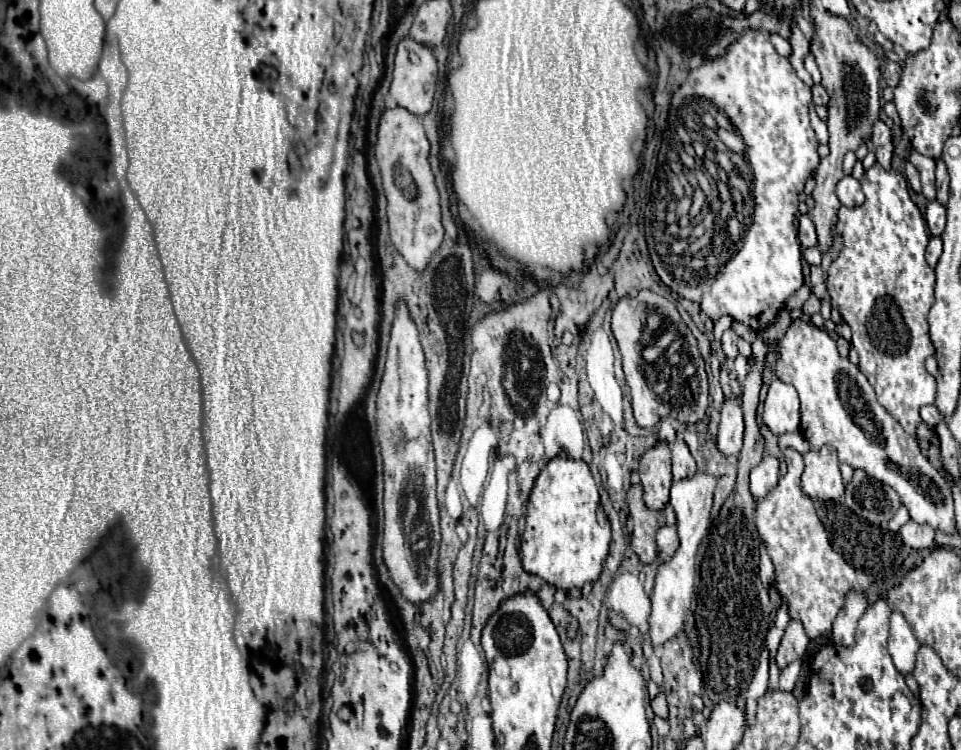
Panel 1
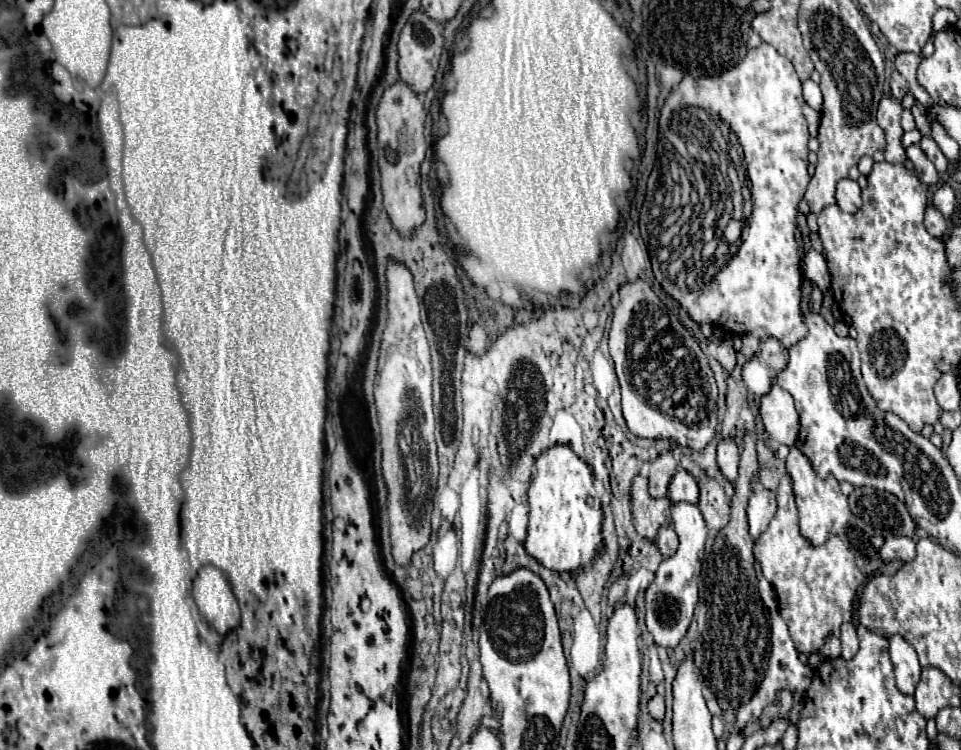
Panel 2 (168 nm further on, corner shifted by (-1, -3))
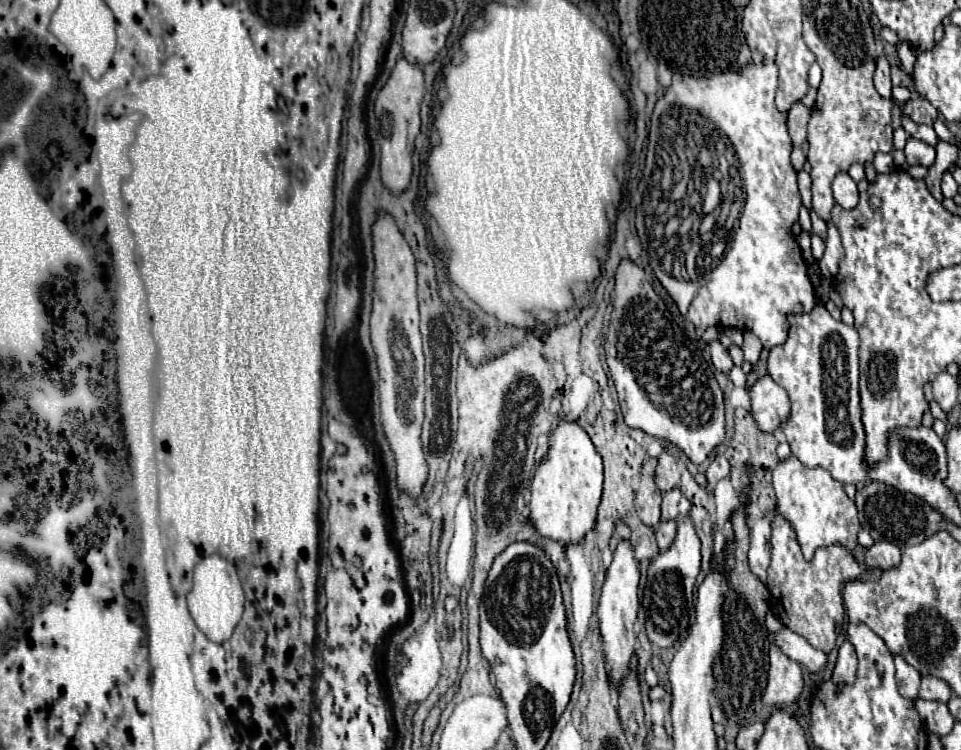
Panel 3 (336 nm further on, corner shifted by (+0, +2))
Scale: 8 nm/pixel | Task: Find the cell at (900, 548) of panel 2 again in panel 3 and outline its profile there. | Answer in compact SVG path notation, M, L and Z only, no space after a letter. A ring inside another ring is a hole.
M875 542L867 554L865 554L865 566L867 568L881 568L889 570L895 568L901 562L901 548L891 542Z

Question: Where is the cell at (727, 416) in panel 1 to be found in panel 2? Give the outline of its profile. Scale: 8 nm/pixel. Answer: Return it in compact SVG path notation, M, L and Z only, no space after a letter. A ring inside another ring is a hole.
M722 439L718 443L718 469L730 483L734 483L738 477L738 459L740 459L738 455L740 453L738 453L738 447L734 441Z

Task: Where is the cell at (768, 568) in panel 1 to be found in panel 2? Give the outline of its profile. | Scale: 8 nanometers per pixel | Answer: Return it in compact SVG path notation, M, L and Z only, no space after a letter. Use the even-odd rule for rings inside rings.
M755 561L754 568L756 577L758 577L759 593L762 595L762 601L764 601L764 605L768 608L770 615L769 620L772 629L770 638L771 650L768 657L768 671L766 671L766 677L764 677L762 685L758 687L758 691L754 693L754 697L752 697L746 705L742 705L742 707L736 711L736 727L734 727L736 733L738 733L746 723L758 721L760 713L764 711L764 707L768 707L770 703L774 703L774 701L776 701L776 695L778 695L782 689L788 689L790 693L796 693L796 691L802 693L802 691L806 691L806 689L810 687L810 681L812 681L812 669L806 667L806 665L798 659L798 651L796 651L794 643L792 643L790 633L788 633L788 625L786 625L786 621L780 617L777 595L774 593L774 589L772 589L772 585L764 579L758 561Z

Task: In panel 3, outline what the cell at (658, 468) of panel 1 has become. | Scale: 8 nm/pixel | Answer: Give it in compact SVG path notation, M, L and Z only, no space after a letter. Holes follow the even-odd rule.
M663 452L659 456L657 464L657 474L655 474L655 484L659 486L661 492L669 492L675 486L679 486L679 468L675 458L669 452Z

